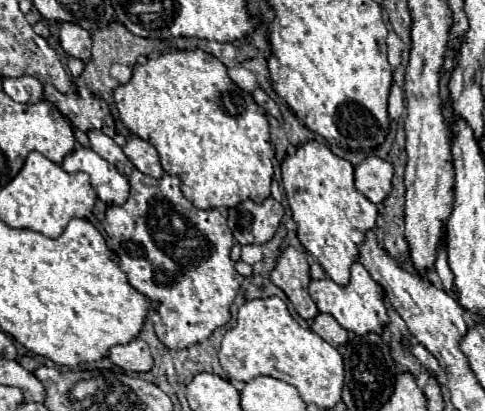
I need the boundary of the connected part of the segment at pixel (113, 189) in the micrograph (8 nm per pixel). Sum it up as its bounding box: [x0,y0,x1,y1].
[62,148,130,206]

